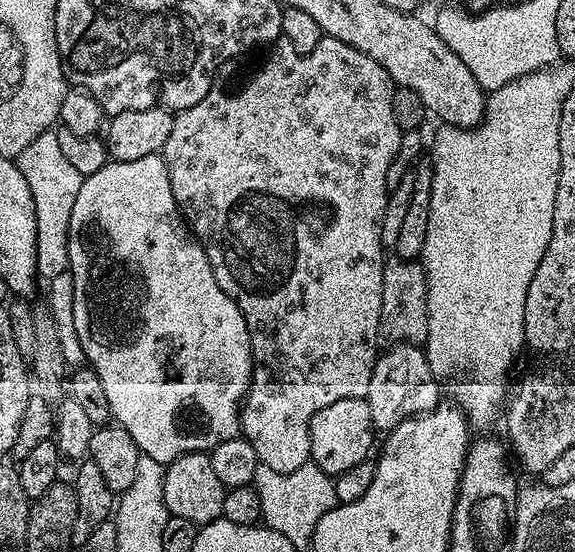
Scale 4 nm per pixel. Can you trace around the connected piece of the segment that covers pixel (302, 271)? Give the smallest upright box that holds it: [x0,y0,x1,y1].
[163,36,403,473]

